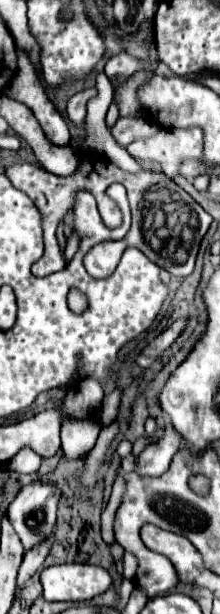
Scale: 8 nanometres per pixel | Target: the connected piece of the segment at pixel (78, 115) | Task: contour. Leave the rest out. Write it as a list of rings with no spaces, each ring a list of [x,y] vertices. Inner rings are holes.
[[[88,88],[88,90],[82,90],[78,94],[74,94],[70,100],[68,100],[68,118],[74,122],[74,124],[82,124],[84,122],[84,116],[86,116],[86,102],[96,96],[96,88]]]

